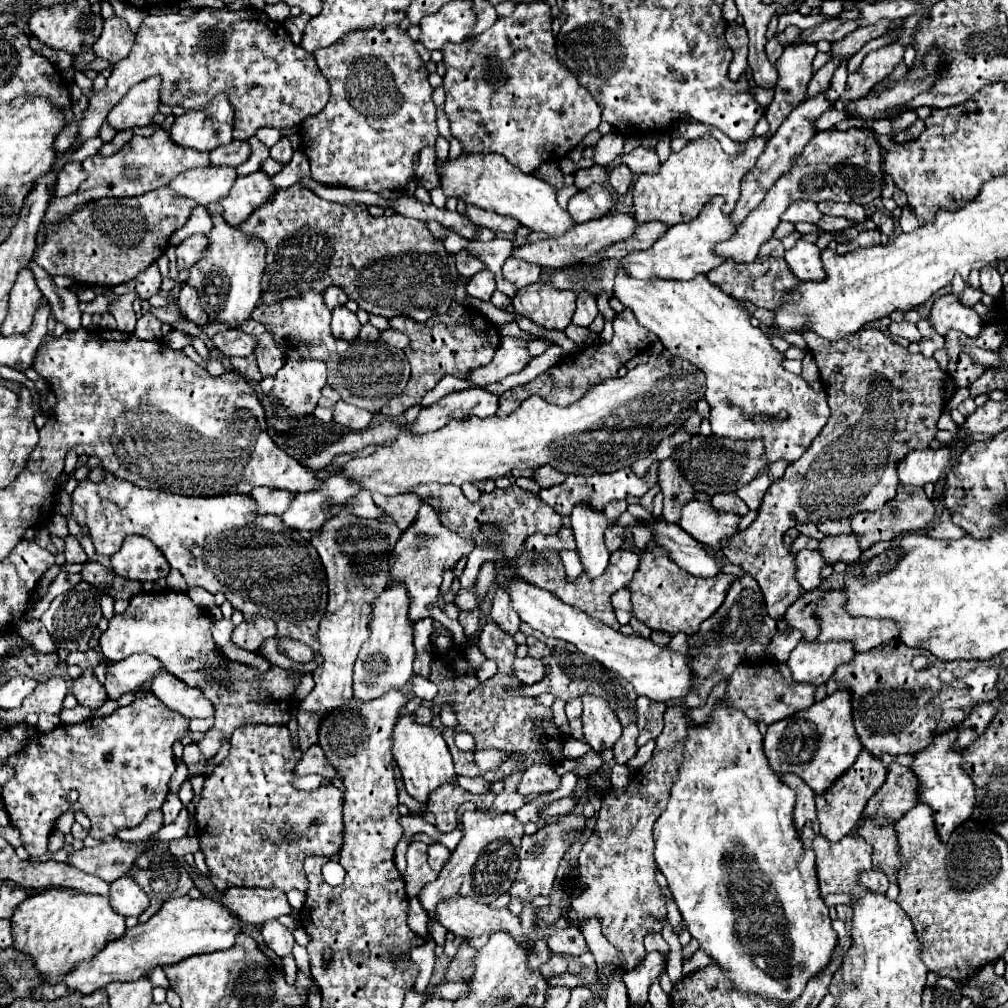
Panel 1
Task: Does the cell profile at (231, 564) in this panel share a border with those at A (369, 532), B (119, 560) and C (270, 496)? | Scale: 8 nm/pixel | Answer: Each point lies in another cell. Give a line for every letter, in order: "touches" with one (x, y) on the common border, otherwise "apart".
A: touches (327, 591)
B: touches (150, 541)
C: touches (256, 508)

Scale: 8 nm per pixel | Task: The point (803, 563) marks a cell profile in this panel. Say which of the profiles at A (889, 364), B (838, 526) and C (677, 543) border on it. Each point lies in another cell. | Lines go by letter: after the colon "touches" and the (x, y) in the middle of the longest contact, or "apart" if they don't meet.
A: touches (796, 572)
B: apart
C: apart

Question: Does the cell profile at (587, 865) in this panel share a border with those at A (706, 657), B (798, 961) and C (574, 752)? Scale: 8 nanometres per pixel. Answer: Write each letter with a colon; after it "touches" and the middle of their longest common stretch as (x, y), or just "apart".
A: touches (680, 704)
B: touches (678, 772)
C: apart

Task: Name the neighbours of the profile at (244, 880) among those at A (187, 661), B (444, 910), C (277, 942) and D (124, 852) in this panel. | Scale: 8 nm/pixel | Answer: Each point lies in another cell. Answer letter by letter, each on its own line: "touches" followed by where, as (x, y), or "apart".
A: touches (257, 724)
B: apart
C: apart
D: apart

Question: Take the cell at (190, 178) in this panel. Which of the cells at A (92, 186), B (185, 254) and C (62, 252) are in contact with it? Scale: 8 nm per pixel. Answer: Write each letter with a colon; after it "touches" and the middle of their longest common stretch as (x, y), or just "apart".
A: touches (189, 168)
B: apart
C: touches (181, 194)

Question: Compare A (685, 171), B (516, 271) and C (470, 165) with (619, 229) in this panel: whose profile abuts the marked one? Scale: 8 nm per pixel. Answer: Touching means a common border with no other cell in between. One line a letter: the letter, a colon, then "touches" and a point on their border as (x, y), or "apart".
A: touches (636, 218)
B: touches (527, 262)
C: touches (564, 234)

